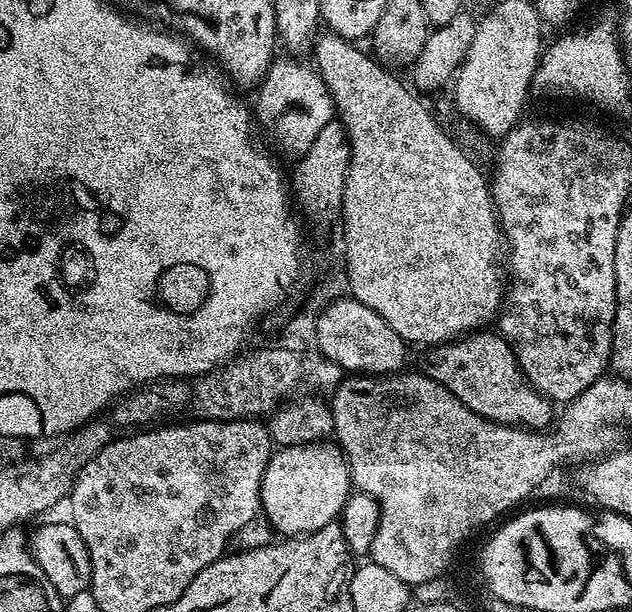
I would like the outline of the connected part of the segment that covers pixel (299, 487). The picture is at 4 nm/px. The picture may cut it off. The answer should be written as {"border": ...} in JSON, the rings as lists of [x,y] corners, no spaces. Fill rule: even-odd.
{"border":[[[329,440],[283,446],[274,449],[269,455],[269,463],[263,472],[260,513],[278,535],[310,534],[338,521],[341,509],[345,506],[350,493],[349,465],[340,446]]]}

